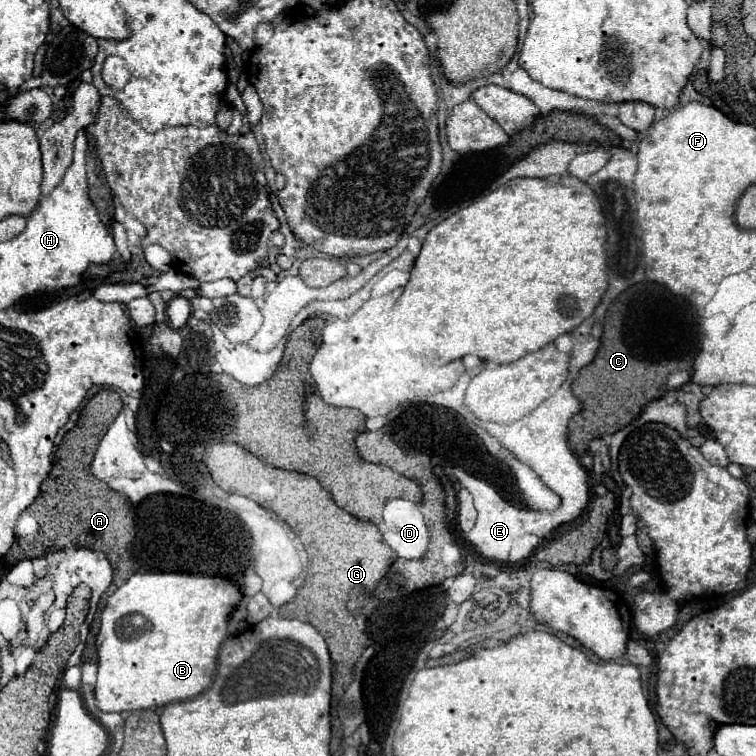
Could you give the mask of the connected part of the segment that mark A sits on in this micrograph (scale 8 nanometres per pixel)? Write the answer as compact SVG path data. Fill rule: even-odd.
M112 389L98 391L84 405L76 427L64 435L54 453L54 467L46 481L42 481L42 493L26 509L36 517L40 529L32 541L14 543L12 553L16 559L30 559L66 547L86 547L106 553L114 567L120 567L126 561L126 549L134 541L134 511L128 497L110 489L90 471L96 447L120 411L122 399Z

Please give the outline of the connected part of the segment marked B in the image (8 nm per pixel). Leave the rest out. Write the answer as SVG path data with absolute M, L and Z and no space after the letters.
M134 573L114 595L110 595L96 639L98 675L92 685L94 701L104 713L152 709L172 701L200 695L212 685L218 649L228 637L228 619L242 601L236 583L222 577L188 573Z

